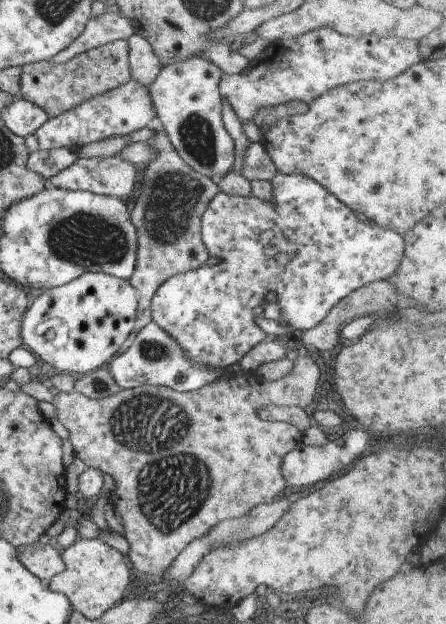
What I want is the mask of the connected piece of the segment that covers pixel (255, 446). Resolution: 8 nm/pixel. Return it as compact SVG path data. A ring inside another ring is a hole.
M309 356L297 357L293 362L293 370L291 373L277 381L269 382L256 375L252 375L251 377L246 375L235 379L233 374L225 373L199 389L183 393L165 386L143 384L134 388L121 389L115 395L106 398L88 398L75 391L69 392L68 394L59 392L54 397L49 392L49 387L42 381L30 381L26 384L21 383L19 384L19 389L21 392L25 392L29 397L34 397L38 401L52 403L57 411L56 419L69 431L69 443L71 443L71 447L74 449L74 455L81 459L88 468L95 468L102 473L106 473L113 479L114 489L111 496L108 497L108 503L121 515L123 535L128 543L128 551L125 556L127 557L132 573L137 578L143 580L143 582L157 581L159 577L162 577L175 557L179 555L179 552L190 541L202 536L220 521L241 517L251 511L251 509L257 507L257 505L271 503L288 491L285 480L280 474L280 463L287 452L290 452L302 443L302 433L291 424L285 422L264 422L256 413L262 405L304 407L313 401L313 393L315 393L317 381L319 381L319 369Z

